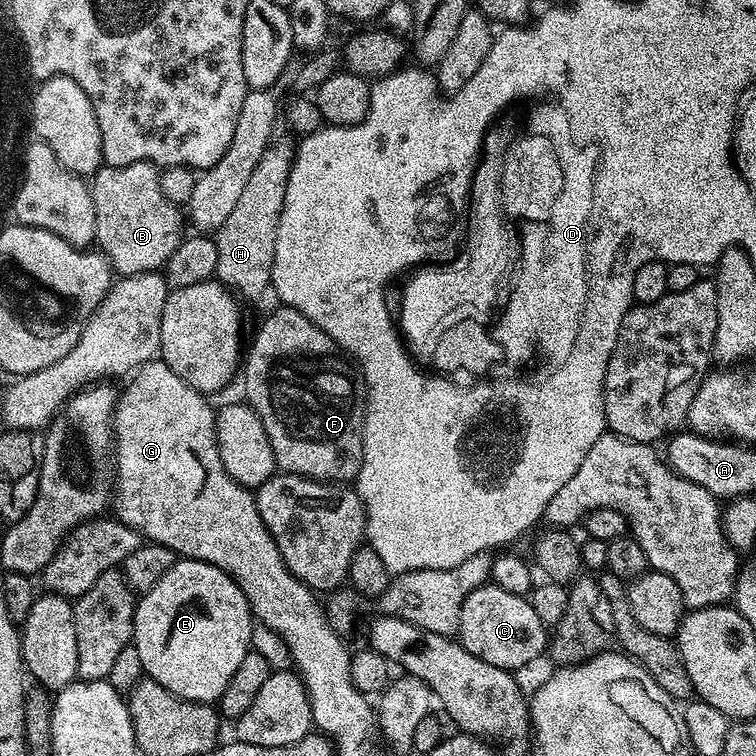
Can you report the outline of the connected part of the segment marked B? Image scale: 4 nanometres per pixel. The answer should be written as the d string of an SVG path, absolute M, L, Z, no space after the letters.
M134 162L130 166L101 166L91 177L92 201L94 202L94 222L99 251L106 257L113 273L121 277L137 276L143 272L160 272L167 264L170 254L179 246L181 209L164 197L160 189L160 172L150 162Z

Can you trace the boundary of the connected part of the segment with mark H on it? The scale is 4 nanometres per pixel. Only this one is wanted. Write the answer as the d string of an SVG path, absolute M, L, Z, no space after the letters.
M273 139L258 160L253 174L247 179L234 210L226 222L214 232L218 246L218 266L215 279L237 297L256 300L260 292L268 292L272 282L272 267L276 253L276 235L282 206L286 198L286 186L290 178L292 160L296 148L288 140Z

